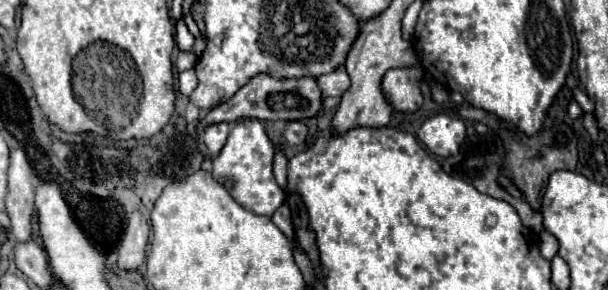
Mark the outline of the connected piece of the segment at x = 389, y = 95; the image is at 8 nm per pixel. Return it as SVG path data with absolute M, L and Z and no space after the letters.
M390 69L382 79L382 93L386 101L398 113L414 113L422 105L418 83L422 81L422 69Z

